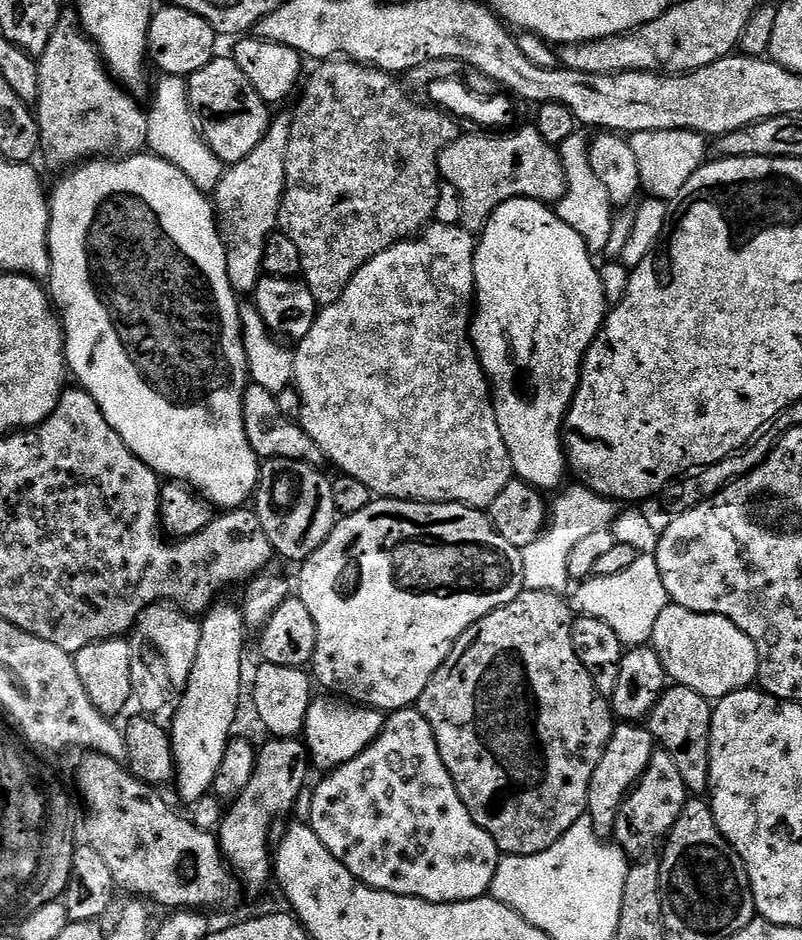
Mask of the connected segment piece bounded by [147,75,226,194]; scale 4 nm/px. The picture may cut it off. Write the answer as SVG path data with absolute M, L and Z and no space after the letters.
M182 76L159 77L156 93L152 96L152 108L148 113L148 148L151 155L160 156L166 162L178 166L194 186L198 186L205 194L215 193L218 182L224 177L225 164L210 150L200 132L196 117L192 115L192 107L188 101L188 81Z

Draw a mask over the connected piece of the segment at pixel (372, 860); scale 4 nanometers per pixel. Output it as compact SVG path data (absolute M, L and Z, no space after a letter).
M419 707L403 708L391 713L385 719L380 737L372 745L366 750L362 750L362 754L358 754L358 758L331 769L325 776L328 777L317 788L311 789L310 827L314 830L314 834L318 834L322 846L326 846L326 850L330 850L330 854L334 854L334 858L338 858L338 862L342 862L342 866L346 866L346 870L350 870L350 874L357 876L362 883L383 892L428 900L432 904L457 904L467 900L479 900L489 895L502 854L498 850L494 838L490 838L490 834L486 834L486 830L482 830L482 826L478 826L478 822L474 822L474 818L470 818L470 810L466 810L462 798L458 798L458 790L442 762L442 754L438 754L438 742L434 738L434 730L430 730L430 722L426 722Z

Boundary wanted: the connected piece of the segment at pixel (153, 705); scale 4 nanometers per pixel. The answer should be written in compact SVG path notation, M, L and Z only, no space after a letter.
M152 604L138 619L130 633L130 682L135 703L144 714L160 714L164 707L175 705L188 685L194 658L198 658L200 620L183 612L175 604Z

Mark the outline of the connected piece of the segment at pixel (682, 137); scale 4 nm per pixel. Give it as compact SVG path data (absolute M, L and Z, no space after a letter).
M686 130L638 131L629 137L631 150L637 159L641 191L649 198L674 202L682 187L701 167L706 154L707 137Z

